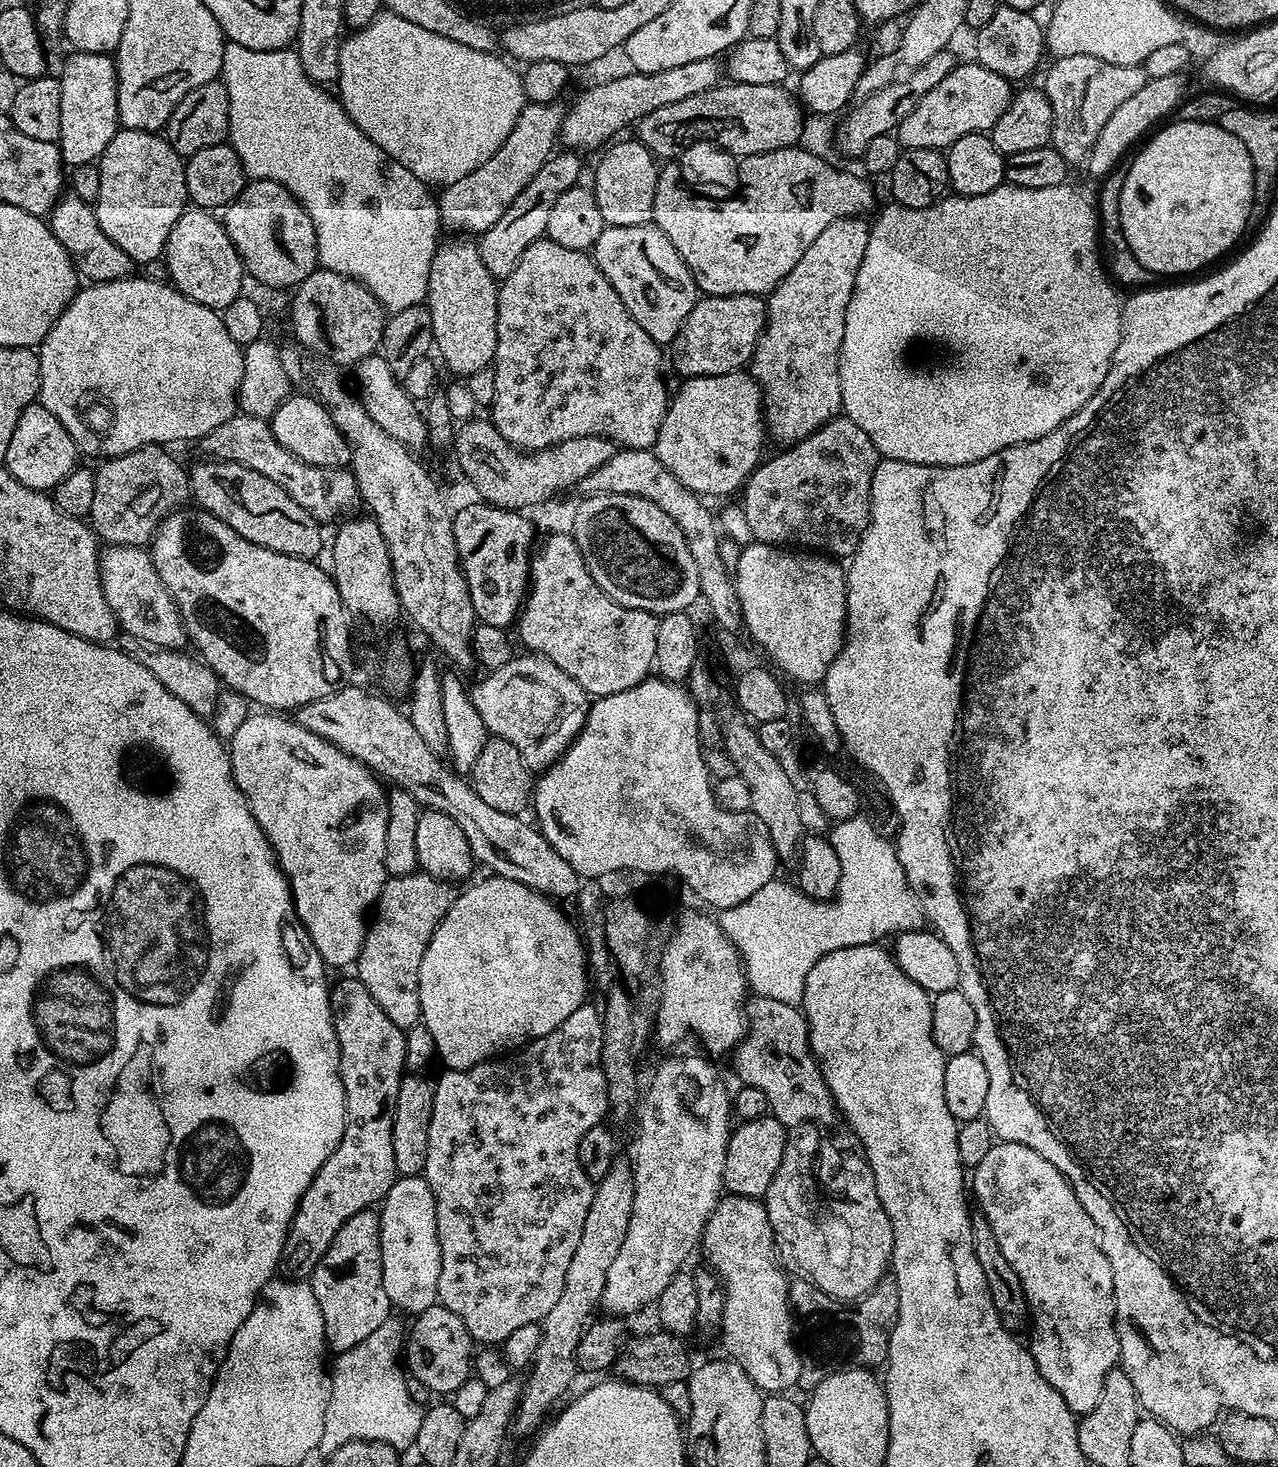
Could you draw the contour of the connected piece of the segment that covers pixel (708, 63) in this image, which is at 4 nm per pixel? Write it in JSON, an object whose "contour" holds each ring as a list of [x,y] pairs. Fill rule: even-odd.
{"contour":[[[715,56],[702,58],[698,62],[685,62],[683,66],[673,66],[670,70],[657,72],[629,71],[629,76],[616,76],[605,84],[596,84],[588,88],[565,111],[560,127],[559,143],[568,150],[596,148],[607,145],[613,138],[619,137],[623,128],[631,129],[644,116],[662,106],[674,106],[674,102],[683,102],[716,87],[722,80],[722,64]]]}

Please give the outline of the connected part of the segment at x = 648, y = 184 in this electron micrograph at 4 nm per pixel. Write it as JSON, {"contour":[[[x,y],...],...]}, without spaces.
{"contour":[[[620,138],[609,143],[599,153],[601,156],[596,164],[596,177],[590,181],[590,187],[592,193],[596,195],[598,210],[602,210],[605,225],[638,226],[652,220],[654,190],[660,177],[658,160],[639,140],[624,139]]]}

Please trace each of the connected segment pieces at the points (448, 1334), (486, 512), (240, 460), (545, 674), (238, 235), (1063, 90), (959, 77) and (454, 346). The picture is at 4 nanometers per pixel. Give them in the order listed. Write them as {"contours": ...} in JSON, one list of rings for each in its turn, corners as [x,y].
{"contours":[[[[434,1303],[430,1307],[428,1307],[424,1312],[419,1313],[415,1317],[416,1320],[413,1324],[410,1324],[410,1327],[406,1332],[406,1368],[411,1376],[414,1378],[418,1378],[419,1381],[423,1383],[423,1385],[428,1386],[429,1390],[432,1394],[438,1394],[438,1392],[447,1392],[447,1394],[453,1394],[458,1390],[460,1386],[464,1382],[468,1380],[469,1377],[473,1375],[473,1359],[474,1359],[474,1341],[472,1335],[468,1333],[466,1330],[466,1326],[462,1326],[462,1318],[458,1318],[458,1314],[454,1314],[450,1310],[446,1310],[443,1308],[440,1303]]],[[[487,502],[475,503],[468,504],[465,508],[455,509],[452,517],[454,542],[460,555],[460,567],[464,570],[464,577],[470,590],[470,602],[474,602],[477,621],[507,629],[508,624],[517,623],[530,587],[530,565],[534,555],[532,524],[524,517],[527,515],[519,511],[497,508],[496,505]]],[[[231,416],[222,422],[222,426],[218,426],[218,430],[210,430],[210,434],[199,441],[198,448],[205,452],[205,457],[241,464],[270,478],[270,482],[278,482],[278,486],[282,486],[282,490],[286,490],[286,494],[290,494],[290,498],[294,498],[294,502],[298,502],[298,506],[302,506],[302,510],[309,512],[315,520],[339,521],[355,513],[352,511],[356,504],[358,508],[361,503],[356,479],[348,468],[323,468],[302,462],[302,458],[290,454],[290,450],[286,450],[286,446],[274,438],[272,425],[265,417]]],[[[513,655],[506,666],[498,666],[498,670],[485,675],[485,680],[473,683],[470,691],[489,733],[495,739],[510,742],[510,746],[518,746],[528,771],[539,774],[563,756],[582,730],[590,697],[566,670],[558,670],[545,656],[523,655]]],[[[249,179],[243,194],[223,209],[222,223],[242,258],[245,273],[258,283],[292,290],[317,271],[320,259],[314,224],[286,186],[273,180]]],[[[1086,54],[1058,56],[1051,61],[1048,73],[1044,76],[1042,91],[1048,96],[1052,107],[1052,139],[1051,147],[1066,158],[1069,166],[1087,161],[1088,152],[1094,146],[1098,134],[1102,134],[1102,126],[1110,119],[1110,114],[1132,97],[1136,91],[1142,90],[1146,75],[1143,67],[1131,64],[1118,66],[1110,62],[1102,62],[1102,58],[1090,58]]],[[[975,62],[957,63],[956,68],[950,70],[950,74],[946,74],[946,78],[942,78],[942,82],[938,82],[938,86],[934,86],[934,90],[930,90],[930,94],[926,94],[926,98],[922,98],[922,102],[918,102],[914,110],[910,110],[910,114],[906,114],[898,129],[898,139],[904,148],[946,150],[954,142],[958,142],[962,134],[991,133],[994,122],[1002,118],[1002,113],[1006,106],[1010,106],[1013,95],[1013,85],[1006,78],[1002,78],[1002,74],[994,74],[994,70],[986,70],[986,66]]],[[[452,238],[452,241],[441,243],[437,247],[434,258],[430,262],[430,282],[428,283],[428,299],[426,307],[430,310],[430,318],[432,319],[432,343],[435,351],[440,351],[440,356],[444,359],[444,364],[453,372],[453,377],[467,378],[473,376],[478,370],[489,367],[496,358],[496,323],[498,322],[498,298],[496,297],[498,291],[498,281],[496,277],[490,274],[490,270],[486,270],[486,265],[482,263],[482,254],[479,247],[475,243],[472,244],[468,238]]]]}

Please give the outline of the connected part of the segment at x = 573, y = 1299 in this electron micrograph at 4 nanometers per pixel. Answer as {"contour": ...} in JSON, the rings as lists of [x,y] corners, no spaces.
{"contour":[[[617,1158],[607,1174],[601,1180],[595,1181],[594,1187],[596,1193],[590,1202],[590,1214],[586,1214],[586,1226],[582,1226],[582,1239],[578,1241],[574,1258],[570,1258],[570,1266],[566,1270],[562,1298],[558,1298],[557,1304],[542,1321],[542,1342],[527,1373],[528,1384],[526,1380],[520,1393],[516,1415],[512,1417],[511,1431],[515,1435],[516,1432],[520,1436],[526,1435],[527,1432],[535,1433],[545,1423],[544,1415],[557,1407],[556,1399],[571,1386],[572,1379],[578,1376],[578,1342],[586,1325],[593,1319],[592,1311],[601,1307],[600,1298],[602,1290],[606,1288],[606,1274],[610,1271],[610,1265],[614,1263],[614,1257],[622,1247],[623,1240],[626,1239],[626,1226],[630,1226],[630,1210],[634,1210],[631,1163],[627,1159]]]}

